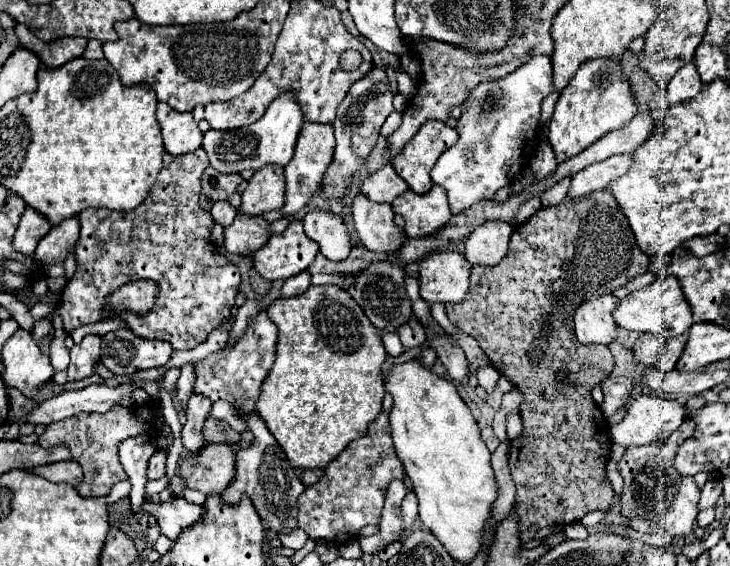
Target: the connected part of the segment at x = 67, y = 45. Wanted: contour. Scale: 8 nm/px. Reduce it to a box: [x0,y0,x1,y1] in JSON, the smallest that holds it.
[16,25,88,67]

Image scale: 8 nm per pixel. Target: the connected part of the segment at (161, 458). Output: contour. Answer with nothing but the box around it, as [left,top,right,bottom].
[148,451,166,479]

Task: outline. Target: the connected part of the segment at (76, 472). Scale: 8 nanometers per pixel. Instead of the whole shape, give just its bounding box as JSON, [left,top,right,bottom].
[30,461,82,487]

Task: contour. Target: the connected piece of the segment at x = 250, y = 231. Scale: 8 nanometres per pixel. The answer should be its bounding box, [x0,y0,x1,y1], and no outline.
[224,217,270,255]

